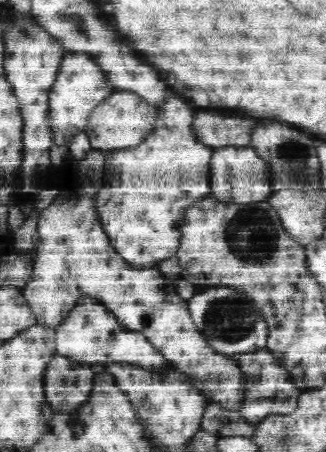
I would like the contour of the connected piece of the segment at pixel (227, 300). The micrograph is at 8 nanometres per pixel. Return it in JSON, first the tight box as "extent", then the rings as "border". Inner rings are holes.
{"extent":[187,287,267,355],"border":[[[209,287],[207,291],[195,291],[193,297],[187,299],[187,306],[195,328],[199,329],[199,333],[215,351],[231,355],[265,347],[267,341],[265,319],[259,307],[245,293],[233,287]]]}

